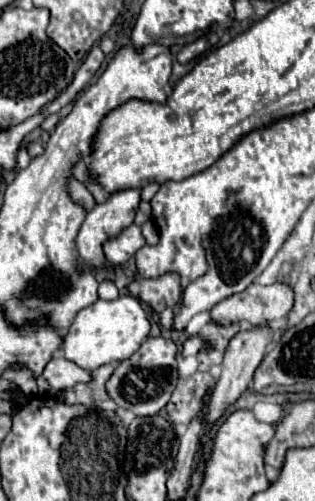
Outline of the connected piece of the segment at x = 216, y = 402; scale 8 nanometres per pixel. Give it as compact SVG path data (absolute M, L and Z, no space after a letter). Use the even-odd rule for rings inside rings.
M269 326L265 328L259 328L259 330L247 330L247 332L239 332L227 346L227 352L225 352L225 360L221 364L223 368L223 374L221 378L217 380L215 384L215 390L213 390L213 398L211 398L211 404L209 404L209 414L207 414L207 424L205 424L205 432L213 432L213 426L217 424L217 420L225 414L225 410L247 390L247 386L251 384L253 380L253 374L257 370L257 366L263 362L267 350L269 350L269 344L273 340L273 330Z

